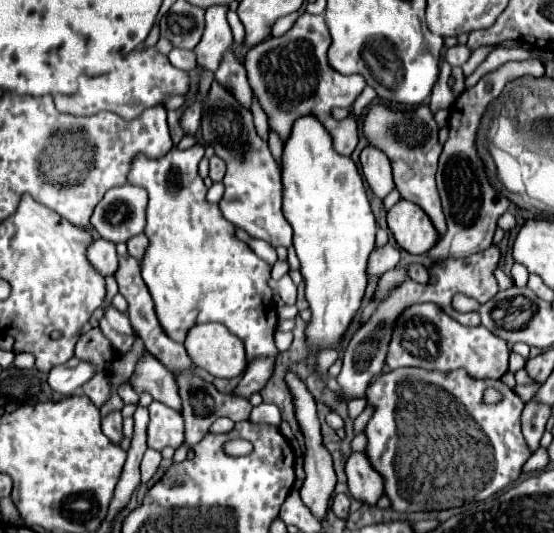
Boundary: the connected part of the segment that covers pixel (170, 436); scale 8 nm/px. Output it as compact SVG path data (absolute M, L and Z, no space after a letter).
M151 402L149 416L149 448L161 452L165 446L179 448L183 444L183 418L179 410L173 410L161 402Z

